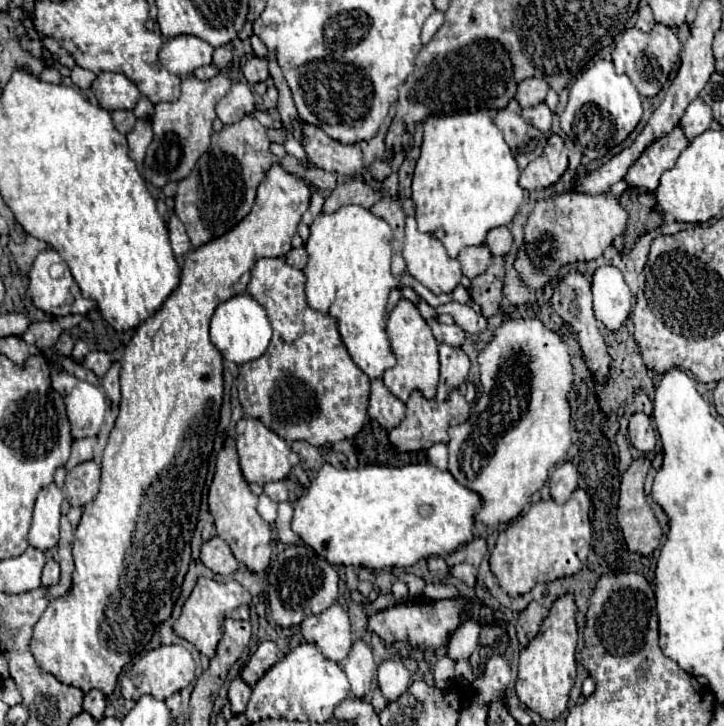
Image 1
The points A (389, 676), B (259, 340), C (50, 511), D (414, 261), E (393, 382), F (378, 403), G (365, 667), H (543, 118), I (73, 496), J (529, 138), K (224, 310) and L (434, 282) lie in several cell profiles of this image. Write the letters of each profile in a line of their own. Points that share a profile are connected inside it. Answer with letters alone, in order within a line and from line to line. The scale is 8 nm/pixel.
A
B K
C
D L
E
F
G
H
I
J

